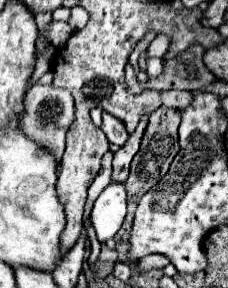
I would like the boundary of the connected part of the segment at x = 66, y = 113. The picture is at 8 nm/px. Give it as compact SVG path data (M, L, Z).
M36 84L24 96L24 112L20 114L20 132L26 134L26 138L42 146L60 162L64 152L64 136L72 124L72 118L74 118L74 100L68 90Z

